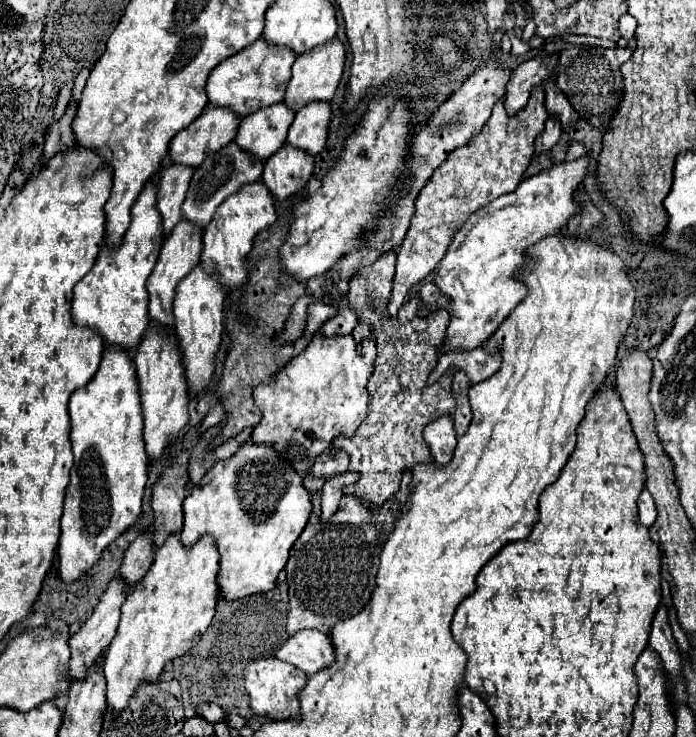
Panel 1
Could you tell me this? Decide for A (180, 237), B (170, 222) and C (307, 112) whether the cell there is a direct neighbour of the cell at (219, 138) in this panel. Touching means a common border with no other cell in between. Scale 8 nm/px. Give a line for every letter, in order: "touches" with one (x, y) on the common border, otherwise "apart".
A: apart
B: touches (181, 164)
C: apart

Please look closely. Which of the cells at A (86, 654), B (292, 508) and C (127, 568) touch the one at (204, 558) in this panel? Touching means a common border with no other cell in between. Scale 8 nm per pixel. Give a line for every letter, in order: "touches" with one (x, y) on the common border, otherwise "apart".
A: touches (119, 621)
B: touches (217, 550)
C: touches (146, 572)

